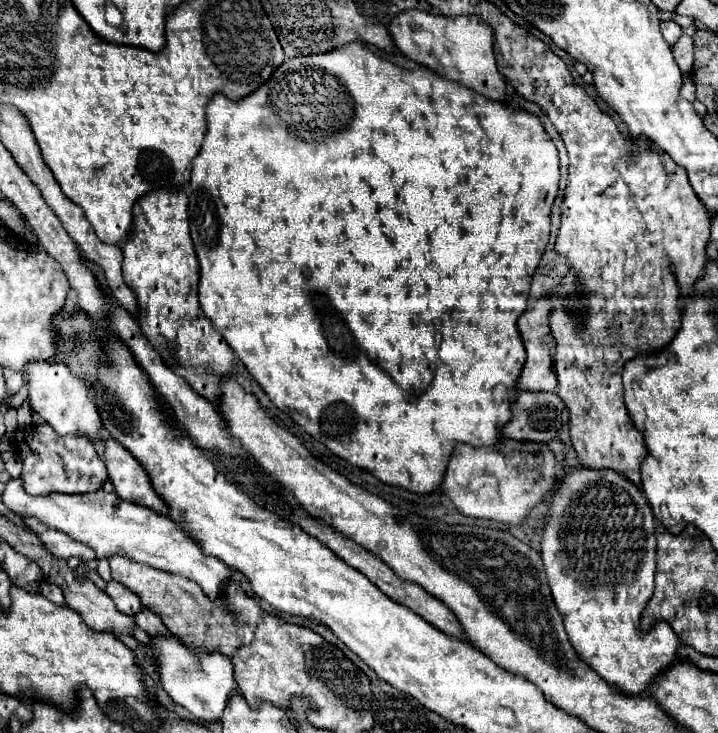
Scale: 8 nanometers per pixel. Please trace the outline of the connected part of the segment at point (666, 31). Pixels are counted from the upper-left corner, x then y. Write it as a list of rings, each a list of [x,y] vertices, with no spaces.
[[[673,20],[661,22],[661,32],[663,32],[663,36],[665,36],[665,40],[667,40],[667,44],[669,44],[669,46],[673,46],[673,44],[681,38],[681,34],[683,34],[681,26],[679,26],[679,24],[675,24]]]

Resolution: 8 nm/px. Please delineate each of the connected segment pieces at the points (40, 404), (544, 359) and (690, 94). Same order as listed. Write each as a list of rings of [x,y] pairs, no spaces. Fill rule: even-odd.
[[[31,360],[25,366],[25,382],[29,388],[29,404],[31,410],[35,410],[47,424],[55,428],[59,434],[71,434],[71,432],[83,432],[85,436],[93,438],[97,432],[101,432],[103,424],[97,412],[97,406],[89,398],[89,390],[81,378],[77,378],[65,364],[61,362],[49,362],[49,360]]]
[[[527,310],[519,318],[517,328],[527,350],[527,362],[519,376],[517,388],[533,392],[555,392],[557,376],[552,362],[555,339],[547,316],[539,316],[535,310]]]
[[[684,76],[680,95],[689,102],[694,102],[696,100],[696,88],[693,80],[691,80],[691,76]]]

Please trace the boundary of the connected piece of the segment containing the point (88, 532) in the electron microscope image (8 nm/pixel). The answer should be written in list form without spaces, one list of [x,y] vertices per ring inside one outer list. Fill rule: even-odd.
[[[21,480],[7,482],[7,488],[3,492],[3,504],[25,516],[39,518],[47,528],[59,530],[67,534],[69,538],[87,544],[95,550],[97,558],[109,558],[113,554],[127,556],[135,562],[149,564],[153,568],[181,574],[185,578],[195,580],[207,596],[215,596],[221,592],[223,584],[231,578],[231,568],[217,560],[215,556],[205,556],[195,540],[189,538],[187,532],[179,528],[171,518],[161,516],[157,512],[151,512],[149,508],[143,508],[139,504],[131,504],[127,500],[121,500],[115,492],[95,490],[89,494],[47,494],[47,496],[27,496],[23,492]]]

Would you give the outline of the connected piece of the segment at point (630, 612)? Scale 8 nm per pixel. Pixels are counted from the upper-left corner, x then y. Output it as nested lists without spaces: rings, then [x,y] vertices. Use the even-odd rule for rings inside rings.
[[[573,468],[573,472],[569,472],[561,482],[555,484],[555,496],[551,502],[551,512],[549,512],[549,520],[547,526],[543,530],[543,540],[541,540],[541,558],[545,564],[545,572],[547,572],[547,580],[551,586],[551,594],[553,600],[557,604],[557,610],[563,616],[565,622],[565,630],[567,636],[573,644],[573,648],[577,650],[579,658],[583,662],[587,662],[595,672],[599,672],[599,676],[603,676],[603,680],[607,680],[611,686],[615,686],[621,694],[625,696],[643,696],[643,694],[651,694],[651,682],[659,676],[659,672],[663,672],[665,668],[671,668],[673,664],[679,662],[679,648],[681,648],[681,640],[677,638],[677,634],[673,632],[671,626],[663,626],[661,622],[655,624],[647,634],[641,630],[641,614],[647,606],[647,602],[653,596],[653,578],[655,578],[655,516],[651,512],[651,506],[645,498],[645,494],[631,484],[629,480],[625,480],[621,474],[613,472],[613,470],[587,470],[587,468]]]

